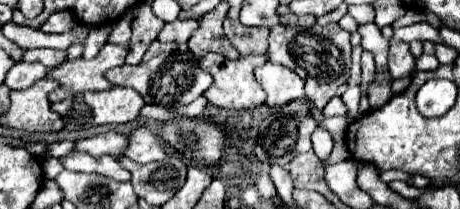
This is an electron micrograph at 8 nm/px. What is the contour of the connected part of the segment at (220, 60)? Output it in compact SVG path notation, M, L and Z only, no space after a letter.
M214 52L206 54L204 58L200 58L200 64L204 64L206 72L210 72L214 76L214 84L204 92L204 96L208 98L210 104L214 104L218 108L226 108L226 110L244 110L244 108L256 108L256 106L264 104L266 92L254 78L254 68L264 62L266 62L266 54L240 56L238 60L228 60L222 54L214 54Z

